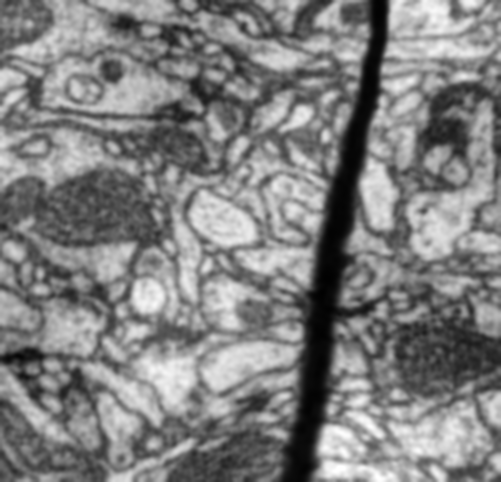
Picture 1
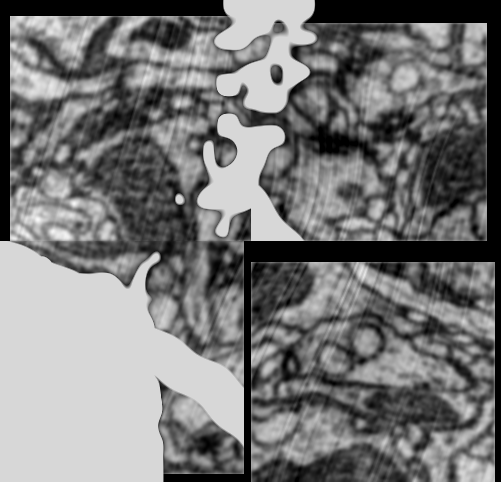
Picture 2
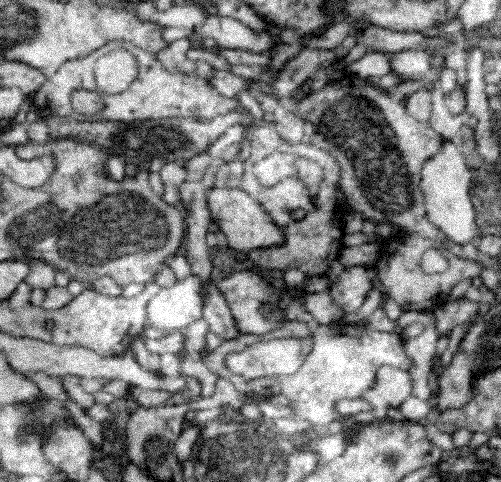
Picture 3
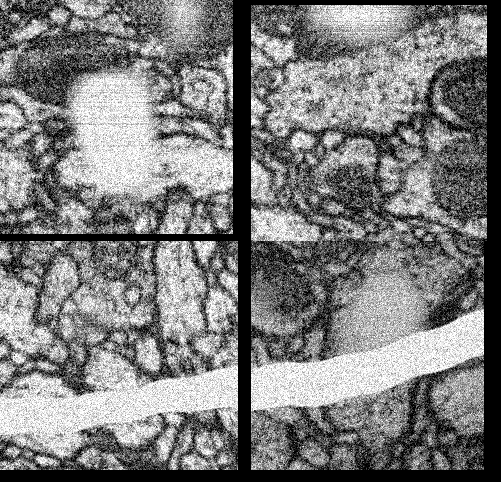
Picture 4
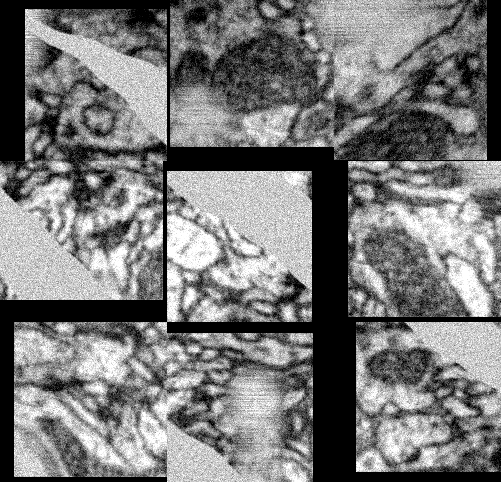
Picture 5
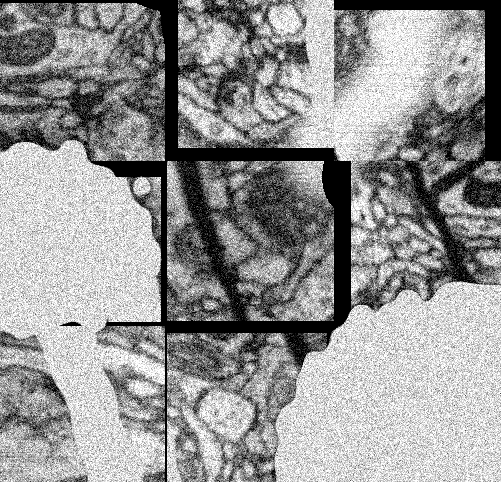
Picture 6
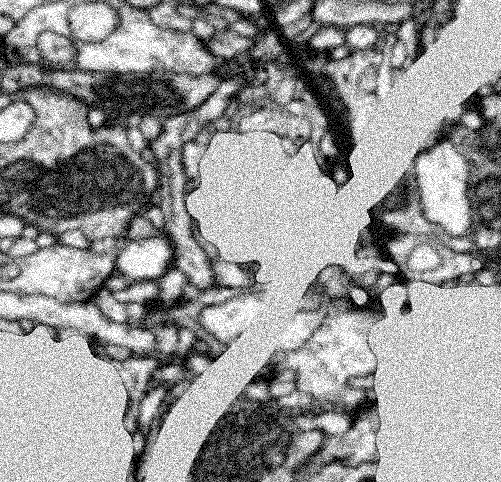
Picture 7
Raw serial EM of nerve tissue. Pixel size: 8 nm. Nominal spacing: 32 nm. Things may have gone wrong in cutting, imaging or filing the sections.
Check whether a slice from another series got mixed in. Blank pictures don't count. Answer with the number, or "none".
4

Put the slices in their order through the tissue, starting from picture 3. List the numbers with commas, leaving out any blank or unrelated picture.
3, 7, 2, 1, 5, 6

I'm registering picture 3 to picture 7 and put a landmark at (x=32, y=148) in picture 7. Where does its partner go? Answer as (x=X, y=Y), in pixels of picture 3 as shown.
(x=55, y=193)

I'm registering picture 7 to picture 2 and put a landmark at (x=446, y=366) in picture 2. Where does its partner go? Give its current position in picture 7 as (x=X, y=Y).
(x=189, y=43)

